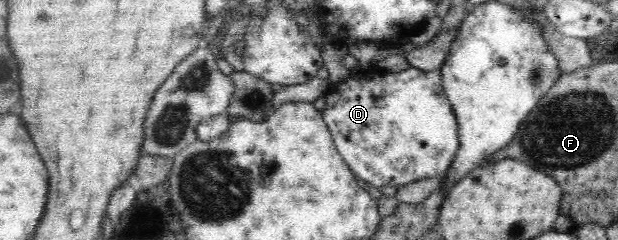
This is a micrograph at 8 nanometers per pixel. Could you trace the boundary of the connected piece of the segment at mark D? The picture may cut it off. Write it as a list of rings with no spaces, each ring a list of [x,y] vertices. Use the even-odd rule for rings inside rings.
[[[410,66],[406,70],[380,74],[378,83],[370,83],[362,75],[358,79],[353,77],[340,82],[336,91],[325,96],[322,114],[335,148],[357,179],[366,181],[367,185],[372,187],[398,188],[418,179],[444,175],[453,162],[459,139],[458,122],[446,97],[441,72],[422,71]],[[360,81],[364,81],[362,87],[376,89],[368,93],[358,93]]]

